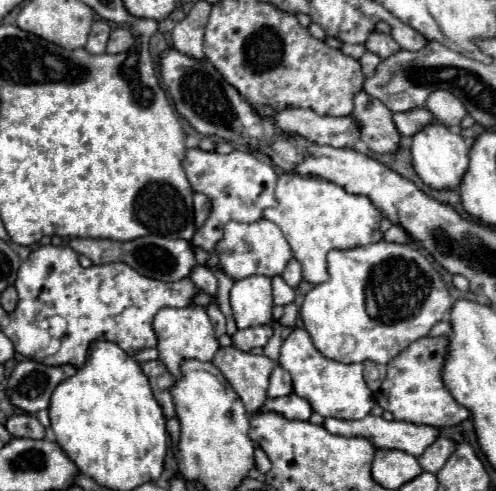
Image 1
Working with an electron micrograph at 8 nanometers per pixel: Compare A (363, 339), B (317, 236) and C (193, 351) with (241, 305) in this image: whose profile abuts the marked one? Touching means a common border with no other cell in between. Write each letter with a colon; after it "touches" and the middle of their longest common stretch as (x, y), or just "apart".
A: apart
B: apart
C: apart

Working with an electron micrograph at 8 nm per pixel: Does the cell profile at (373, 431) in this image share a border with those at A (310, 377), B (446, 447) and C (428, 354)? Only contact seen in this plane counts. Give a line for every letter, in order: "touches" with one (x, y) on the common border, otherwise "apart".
A: touches (346, 419)
B: touches (428, 445)
C: touches (416, 423)

